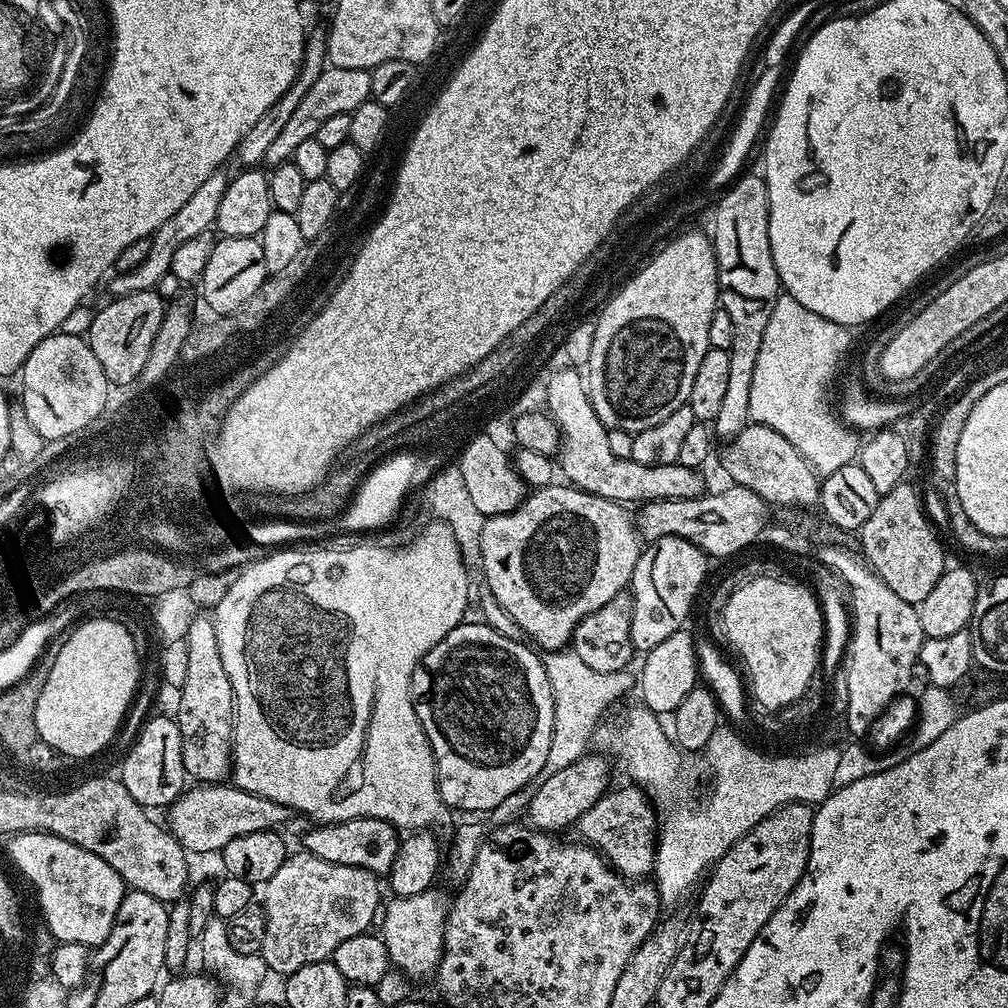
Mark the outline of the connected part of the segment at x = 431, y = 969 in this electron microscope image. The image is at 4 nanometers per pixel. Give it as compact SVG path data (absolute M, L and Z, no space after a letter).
M429 890L422 894L389 899L389 904L387 901L382 912L382 939L389 961L395 964L399 973L403 973L412 982L422 979L423 976L431 977L440 965L440 953L444 950L446 908L436 901L434 893L435 891Z

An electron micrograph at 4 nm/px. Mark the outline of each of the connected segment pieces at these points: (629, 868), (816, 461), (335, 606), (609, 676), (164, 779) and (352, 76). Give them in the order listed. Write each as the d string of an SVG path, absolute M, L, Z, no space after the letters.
M627 786L604 793L586 814L575 822L575 831L580 831L579 839L593 847L615 871L629 882L639 881L653 871L658 843L658 813L648 795L639 786Z
M781 295L766 326L750 386L751 419L778 430L820 478L853 463L862 443L861 437L856 437L859 435L834 411L832 383L836 375L837 380L841 375L840 363L852 344L848 332L845 325L806 310L792 296Z
M432 518L432 519L429 519L429 520L428 520L428 522L429 522L429 524L428 524L428 525L426 525L426 526L425 526L425 528L424 528L424 529L422 529L422 530L421 530L421 532L420 532L420 533L418 533L418 534L417 534L417 536L416 536L416 541L414 541L414 542L413 542L413 544L412 544L412 545L410 545L410 546L409 546L409 548L379 548L379 546L378 546L378 545L376 545L376 544L356 544L356 545L354 545L354 546L353 546L353 548L306 548L306 547L310 547L310 546L304 546L304 547L301 547L301 548L300 548L300 549L302 549L302 548L304 548L304 549L302 549L302 550L301 550L301 552L290 552L290 551L294 551L294 550L272 550L272 551L269 551L269 552L268 552L268 553L267 553L267 554L265 554L265 555L264 555L264 556L263 556L263 557L261 557L261 559L260 559L260 560L257 560L257 561L255 561L255 563L253 563L253 564L252 564L252 565L251 565L251 566L248 566L248 567L245 567L245 568L244 568L244 569L243 569L243 571L241 571L241 572L240 572L240 577L239 577L239 578L238 578L238 582L234 582L234 586L230 586L230 587L229 587L229 588L228 588L228 593L227 593L227 594L226 594L226 598L222 598L222 602L218 602L218 606L217 606L217 607L216 607L216 608L215 608L215 610L214 610L214 623L215 623L215 625L216 625L216 637L217 637L217 638L218 638L218 650L219 650L219 651L220 651L220 653L221 653L221 654L222 654L222 666L226 666L226 674L227 674L227 675L228 675L228 677L229 677L229 678L230 678L230 686L231 686L231 687L232 687L232 699L233 699L233 701L234 701L234 727L233 727L233 729L232 729L232 743L233 743L233 745L232 745L232 763L233 763L233 765L232 765L232 774L231 774L231 777L230 777L230 780L231 780L231 783L232 783L232 784L233 784L233 785L236 785L236 786L237 786L237 787L239 787L239 788L241 788L241 789L242 789L242 790L244 790L244 791L248 791L248 792L249 792L249 793L250 793L250 794L256 794L256 795L262 795L262 796L265 796L265 797L266 797L266 798L268 798L268 799L272 799L272 800L273 800L273 801L274 801L274 802L278 802L278 803L281 803L281 804L282 804L282 806L286 806L286 807L290 807L290 808L292 808L292 811L293 811L293 813L296 813L296 814L299 814L299 815L300 815L300 812L301 812L301 814L302 814L302 815L304 815L304 816L309 816L309 818L310 818L310 819L312 819L312 822L315 822L315 823L316 823L316 824L340 824L340 823L342 823L342 821L344 821L344 820L357 820L357 819L358 819L358 817L359 817L359 816L373 816L373 817L374 817L374 818L382 818L382 819L383 819L383 820L385 820L385 821L386 821L386 822L390 822L390 823L391 823L391 824L393 824L393 826L395 826L395 828L396 828L396 829L397 829L397 830L428 830L428 829L431 829L431 828L432 828L432 827L433 827L433 826L436 826L436 825L432 825L432 824L436 824L436 823L438 823L438 822L439 822L439 820L440 820L440 815L442 815L442 814L443 814L443 812L446 812L446 805L445 805L445 803L444 803L444 801L443 801L443 800L441 800L441 799L440 799L440 791L439 791L439 790L438 790L438 786L437 786L437 785L436 785L436 760L435 760L435 758L433 758L433 757L432 757L432 747L431 747L431 746L430 746L430 742L429 742L429 741L428 741L428 739L427 739L427 738L426 738L426 734L425 734L425 733L424 733L424 727L422 727L422 725L420 725L420 719L419 719L419 718L418 718L418 714L417 714L417 713L416 713L416 705L415 705L415 703L413 703L413 701L412 701L412 700L411 700L411 699L410 699L410 700L409 700L409 701L408 701L408 691L410 691L410 690L411 690L411 688L412 688L412 675L414 675L414 674L415 674L415 672L416 672L416 668L417 668L417 672L418 672L418 665L419 665L419 664L420 664L420 663L421 663L421 661L423 661L423 658L424 658L424 655L425 655L425 654L427 654L427 652L428 652L428 651L429 651L429 650L430 650L430 649L431 649L431 648L433 648L433 647L434 647L434 646L438 646L438 642L442 642L442 638L446 638L446 634L447 634L447 633L448 633L448 632L449 632L449 631L450 631L450 630L454 630L454 629L455 629L455 628L456 628L456 627L458 627L458 625L460 625L460 624L463 624L463 623L465 623L465 620L466 620L466 616L464 616L464 603L466 603L466 602L467 602L467 600L468 600L468 598L469 598L469 600L470 600L470 590L469 590L469 594L468 594L468 568L467 568L467 566L466 566L466 565L464 565L464 558L466 558L466 556L465 556L465 553L464 553L464 552L463 552L463 551L461 551L461 549L460 549L460 545L459 545L459 544L458 544L458 540L457 540L457 539L456 539L456 537L455 537L455 536L454 536L454 531L452 531L452 529L451 529L451 528L450 528L450 526L449 526L449 525L448 525L448 524L447 524L447 523L446 523L446 522L444 522L444 521L442 521L442 520L438 520L438 519L433 519L433 518Z
M570 648L545 651L541 655L541 660L547 672L547 680L550 682L551 696L554 698L554 732L551 734L546 766L542 766L535 774L531 783L533 787L545 783L551 775L558 774L560 769L565 769L566 766L580 760L587 753L587 746L591 745L598 723L606 714L604 712L636 686L633 671L593 670Z
M171 715L145 719L138 735L131 741L132 749L120 768L118 779L130 790L130 798L144 808L167 809L185 791L186 773L182 762L182 734L180 725Z
M325 67L324 72L318 74L318 78L314 78L314 86L310 86L310 90L306 90L304 97L298 102L294 114L290 114L286 126L282 126L278 138L274 138L273 144L266 150L263 163L268 166L289 163L294 150L298 150L300 143L306 142L306 138L311 136L316 137L322 122L327 122L338 114L350 114L354 110L358 110L358 106L362 106L362 102L371 99L369 69L346 70L345 68Z

